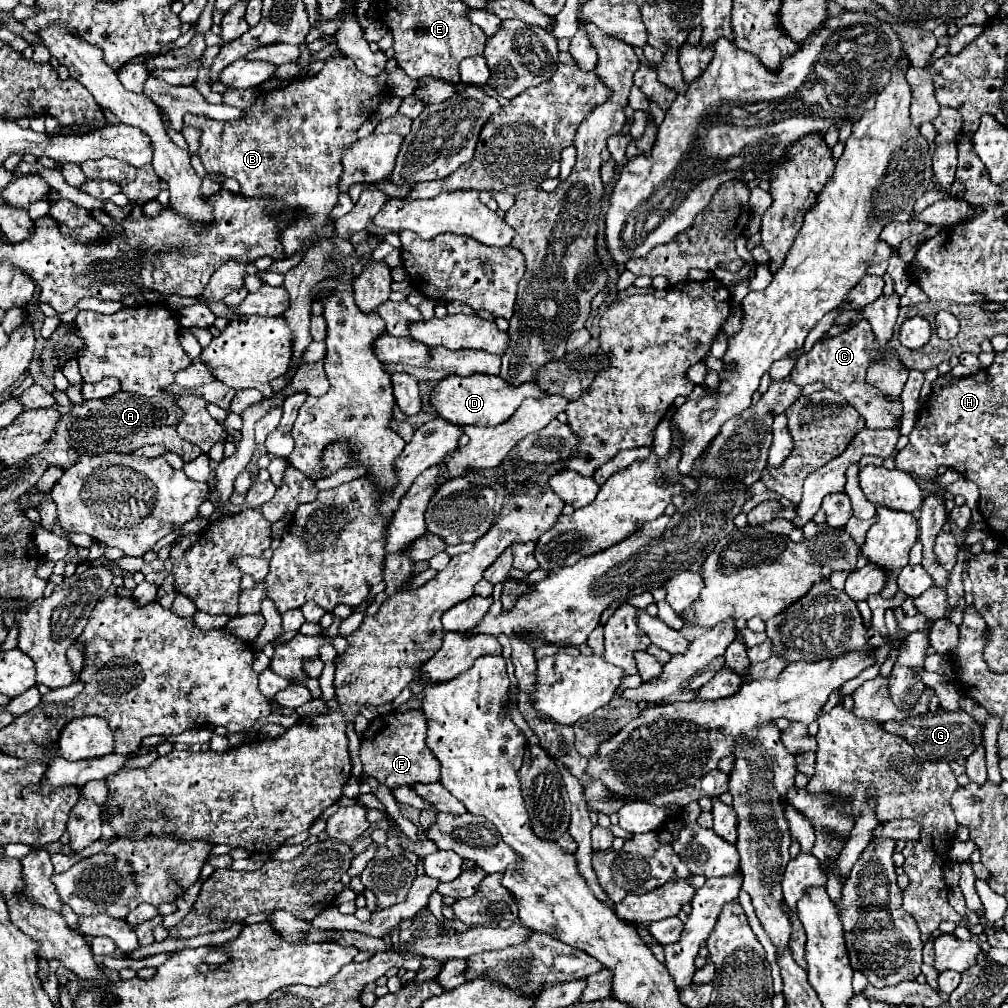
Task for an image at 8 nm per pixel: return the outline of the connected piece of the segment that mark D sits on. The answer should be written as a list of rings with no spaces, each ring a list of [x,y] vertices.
[[[471,374],[471,376],[449,376],[441,380],[431,394],[431,406],[437,414],[451,424],[473,424],[473,426],[497,426],[503,424],[507,418],[515,414],[525,398],[543,398],[545,392],[533,384],[523,382],[519,386],[511,386],[501,376],[487,376],[487,374]]]

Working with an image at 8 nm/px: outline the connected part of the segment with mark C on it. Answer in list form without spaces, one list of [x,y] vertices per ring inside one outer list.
[[[863,318],[857,322],[857,326],[837,336],[823,334],[815,342],[811,352],[799,356],[791,372],[791,382],[795,382],[801,388],[813,382],[823,382],[825,388],[841,394],[853,408],[857,408],[857,412],[865,418],[865,428],[871,430],[897,428],[903,416],[901,400],[887,400],[887,394],[883,394],[877,386],[869,386],[867,382],[867,366],[875,360],[881,360],[879,346],[875,346],[875,334],[871,334],[871,324]]]

